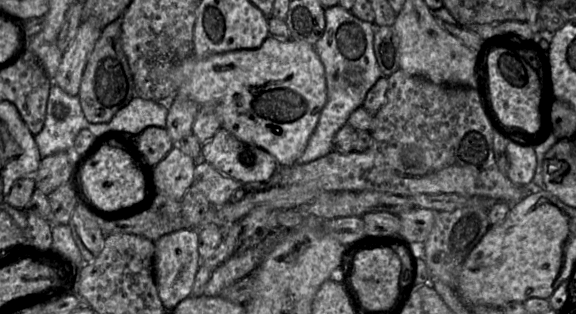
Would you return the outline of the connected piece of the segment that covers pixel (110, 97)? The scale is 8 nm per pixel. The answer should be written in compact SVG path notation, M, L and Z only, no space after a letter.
M121 17L102 29L84 69L78 97L90 123L109 122L135 97L132 74L121 43Z

